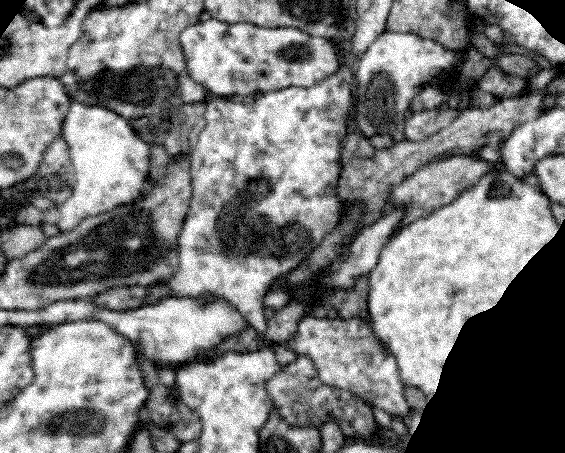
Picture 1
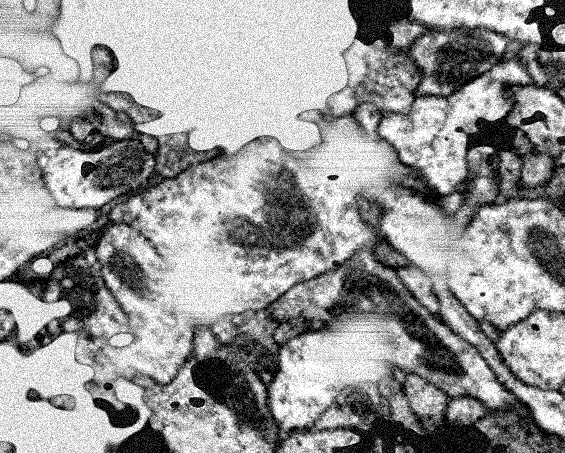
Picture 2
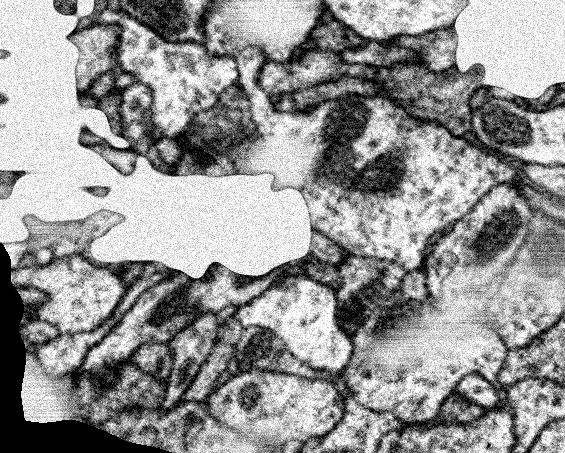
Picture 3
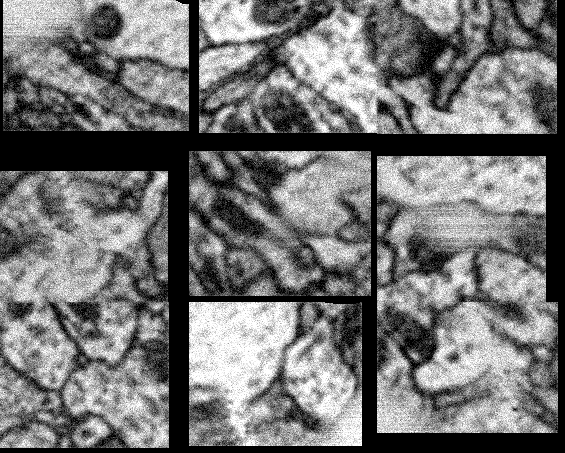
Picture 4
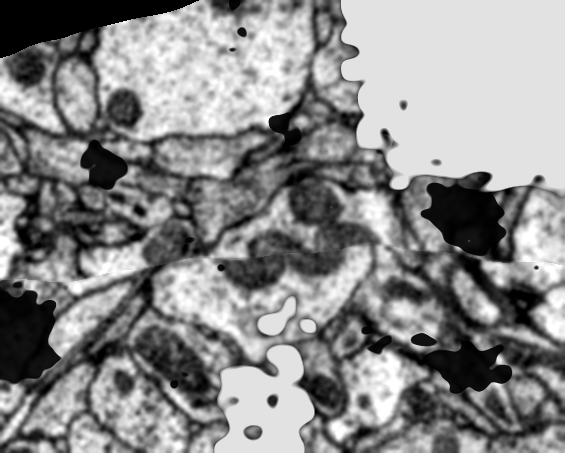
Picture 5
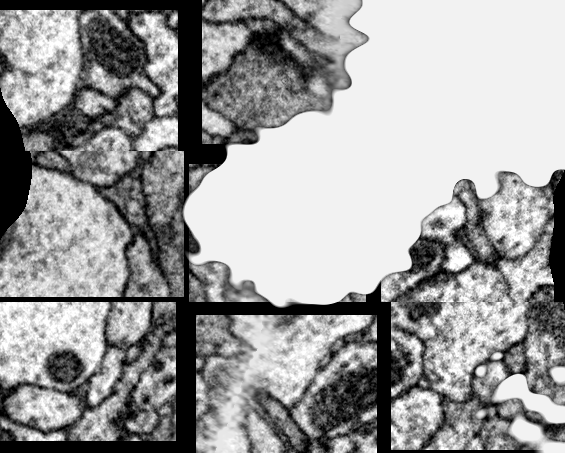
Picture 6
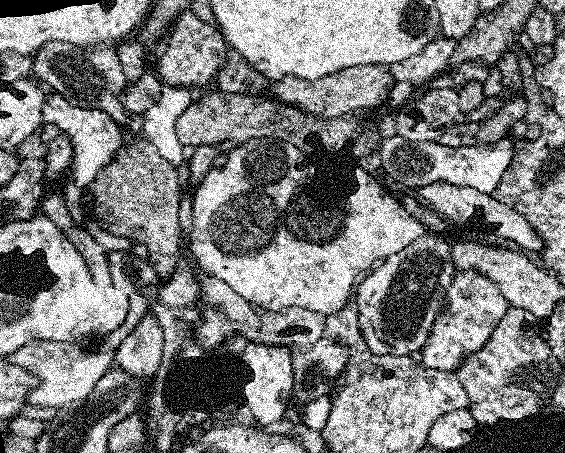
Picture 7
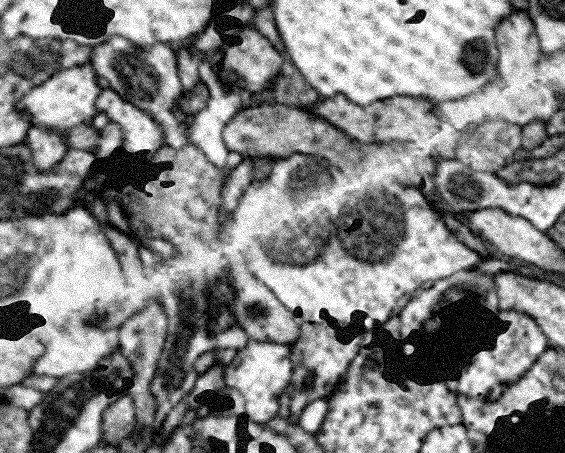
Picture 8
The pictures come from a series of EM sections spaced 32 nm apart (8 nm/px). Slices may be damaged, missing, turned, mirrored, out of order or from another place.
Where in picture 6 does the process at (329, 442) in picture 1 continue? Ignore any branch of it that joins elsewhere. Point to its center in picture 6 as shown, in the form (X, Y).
(92, 104)

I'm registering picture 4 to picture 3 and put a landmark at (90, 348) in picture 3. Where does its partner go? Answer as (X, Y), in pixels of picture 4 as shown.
(308, 251)

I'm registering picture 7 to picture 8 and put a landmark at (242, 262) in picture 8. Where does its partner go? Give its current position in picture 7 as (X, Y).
(196, 262)

